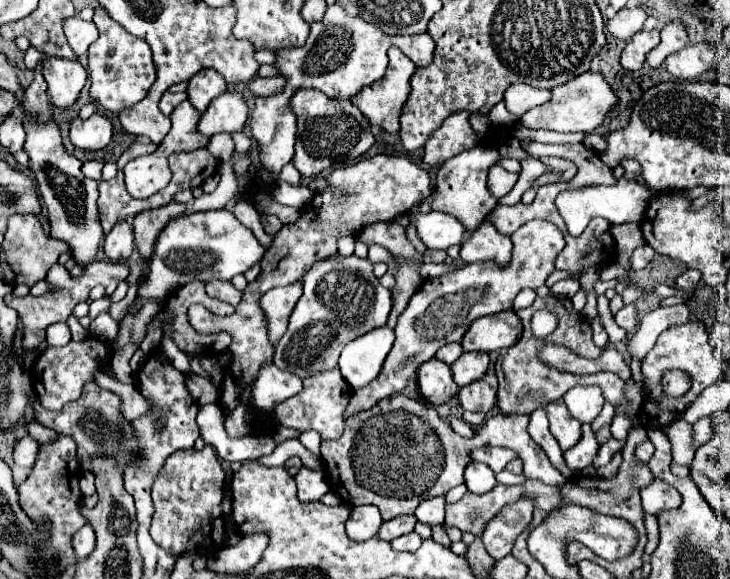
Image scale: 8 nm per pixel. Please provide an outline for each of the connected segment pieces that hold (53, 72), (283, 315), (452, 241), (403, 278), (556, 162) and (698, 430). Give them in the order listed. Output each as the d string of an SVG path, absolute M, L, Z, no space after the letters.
M46 57L42 61L42 75L48 83L48 97L56 107L70 107L82 87L86 85L88 73L80 61L70 61L62 57Z
M302 283L274 287L262 295L260 305L262 305L264 317L266 317L266 329L268 329L268 337L270 337L272 345L276 345L282 339L282 335L286 333L290 313L294 309L296 301L300 299L300 295L302 295Z
M440 211L420 215L416 229L424 245L430 249L448 249L450 245L460 245L462 235L466 231L456 217L450 217L450 213Z
M400 259L400 265L394 271L394 277L396 277L396 285L392 289L394 305L392 305L392 311L390 311L390 317L388 317L388 325L392 329L396 325L398 315L406 309L412 293L418 291L418 287L422 285L422 277L418 275L418 263L410 263L410 261Z
M544 157L542 159L548 167L550 167L550 171L548 173L544 173L540 179L536 180L537 187L542 185L548 185L548 183L555 182L568 182L570 181L576 174L577 168L571 161L567 159L556 159L556 157Z
M709 417L701 418L698 422L693 425L694 431L694 450L696 450L700 445L707 443L713 435L712 422Z

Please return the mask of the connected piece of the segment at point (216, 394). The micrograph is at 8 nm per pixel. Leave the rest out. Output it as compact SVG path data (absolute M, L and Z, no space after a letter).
M186 375L186 385L192 391L194 399L204 405L204 403L218 403L220 401L220 391L212 385L212 381L200 377L200 375Z

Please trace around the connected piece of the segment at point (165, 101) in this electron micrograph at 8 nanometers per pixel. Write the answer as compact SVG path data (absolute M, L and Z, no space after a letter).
M166 91L162 95L162 99L160 99L160 111L164 115L170 115L174 111L174 107L180 105L184 99L186 99L186 93L170 93L170 91Z

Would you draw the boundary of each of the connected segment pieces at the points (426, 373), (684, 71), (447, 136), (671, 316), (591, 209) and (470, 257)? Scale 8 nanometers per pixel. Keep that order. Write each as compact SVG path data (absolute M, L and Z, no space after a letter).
M430 359L420 365L418 387L422 397L432 405L448 403L458 393L458 385L452 379L450 367L438 359Z
M690 43L666 57L666 69L682 81L692 81L704 73L704 69L712 69L714 65L714 47L710 43Z
M454 113L446 117L444 125L438 127L430 135L430 141L424 145L424 157L422 161L426 165L442 165L450 157L472 149L476 145L476 135L468 123L466 113Z
M672 305L672 307L656 307L646 317L640 319L638 331L628 339L630 353L638 359L644 359L644 355L654 347L658 335L674 325L684 325L690 321L690 307L688 305Z
M624 177L618 179L618 183L612 185L612 187L598 185L598 187L584 187L584 189L574 189L574 191L564 191L556 199L558 211L560 211L562 219L566 221L568 231L572 235L580 235L586 229L588 221L594 215L608 219L612 225L620 225L620 223L642 223L648 203L650 203L650 191L644 189L642 185L638 185L636 181L628 181Z
M490 223L478 227L474 237L462 243L460 259L464 263L494 261L498 267L506 267L512 255L512 241L506 235L500 235Z

